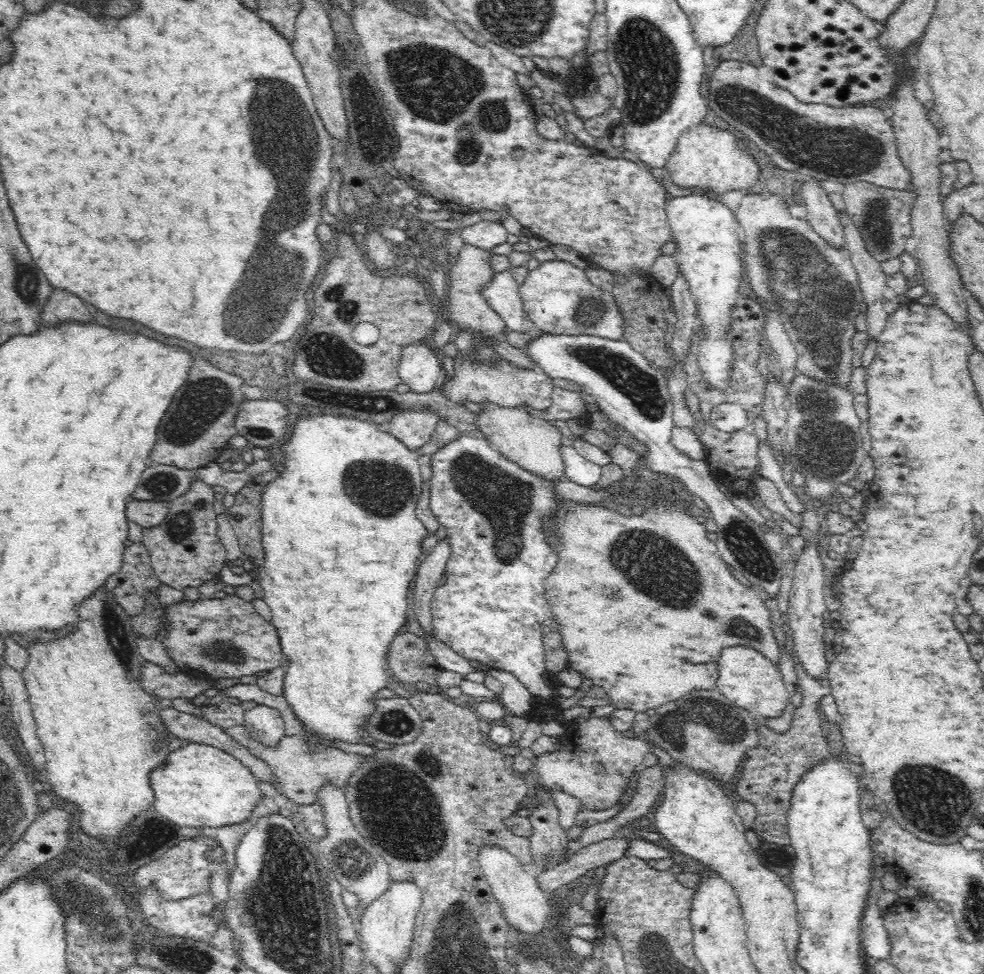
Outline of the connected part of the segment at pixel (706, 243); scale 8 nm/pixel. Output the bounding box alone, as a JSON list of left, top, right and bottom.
[665,191,743,391]

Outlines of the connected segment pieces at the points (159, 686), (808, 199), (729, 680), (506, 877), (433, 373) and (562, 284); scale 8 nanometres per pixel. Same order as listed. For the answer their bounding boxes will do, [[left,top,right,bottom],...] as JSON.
[[136,660,208,699],[804,180,844,248],[716,646,791,719],[477,845,552,935],[398,343,442,394],[518,260,631,340]]

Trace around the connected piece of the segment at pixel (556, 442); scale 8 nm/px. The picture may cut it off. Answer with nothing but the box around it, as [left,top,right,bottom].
[472,400,565,483]

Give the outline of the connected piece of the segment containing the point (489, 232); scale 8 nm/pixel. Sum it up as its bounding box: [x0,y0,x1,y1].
[460,220,509,250]

